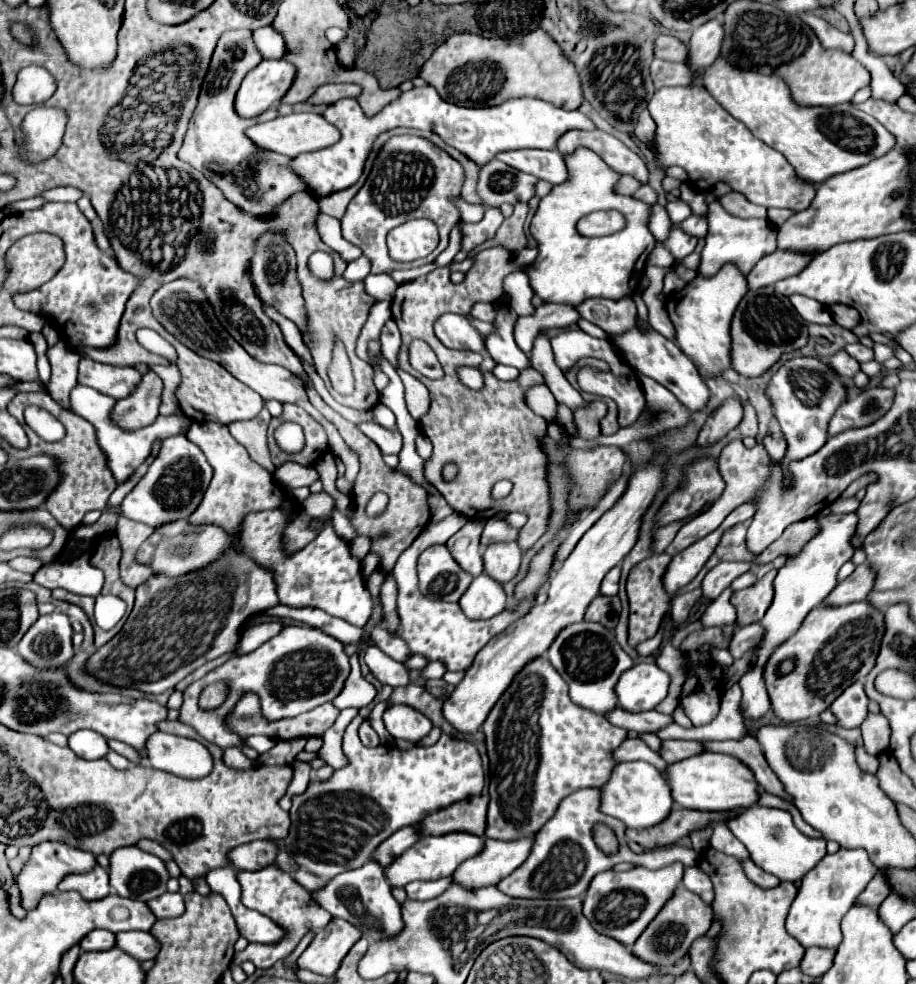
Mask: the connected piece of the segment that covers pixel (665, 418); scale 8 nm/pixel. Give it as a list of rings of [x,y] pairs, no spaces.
[[[636,372],[638,378],[640,378],[640,384],[644,388],[644,394],[646,394],[646,406],[644,406],[644,412],[640,414],[638,422],[632,424],[632,426],[626,426],[626,428],[620,428],[616,434],[612,436],[604,436],[600,434],[598,438],[594,438],[592,442],[584,442],[582,448],[592,448],[592,446],[618,446],[618,448],[624,448],[628,446],[630,442],[636,442],[636,438],[644,438],[644,434],[658,434],[658,432],[668,432],[672,428],[682,428],[682,426],[688,426],[692,422],[692,414],[690,410],[680,402],[676,400],[674,394],[670,394],[668,388],[660,386],[656,380]]]

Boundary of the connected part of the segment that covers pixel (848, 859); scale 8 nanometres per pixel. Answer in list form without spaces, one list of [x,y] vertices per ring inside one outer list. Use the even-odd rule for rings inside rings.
[[[840,848],[836,854],[826,854],[816,868],[812,868],[804,878],[798,890],[796,900],[786,918],[786,930],[794,936],[804,948],[836,948],[842,942],[840,920],[848,906],[856,902],[860,892],[868,886],[868,880],[876,874],[876,866],[870,862],[864,850],[846,850]]]

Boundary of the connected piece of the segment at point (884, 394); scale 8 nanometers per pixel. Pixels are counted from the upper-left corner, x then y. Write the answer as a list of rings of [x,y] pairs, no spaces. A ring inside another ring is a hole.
[[[868,388],[860,392],[856,398],[846,400],[830,420],[828,434],[836,436],[846,428],[864,428],[882,418],[892,408],[894,390],[890,388]]]

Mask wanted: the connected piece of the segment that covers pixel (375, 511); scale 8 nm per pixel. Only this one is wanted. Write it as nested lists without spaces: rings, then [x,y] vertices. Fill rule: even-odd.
[[[374,494],[374,496],[370,498],[368,506],[366,506],[368,516],[378,516],[378,514],[386,508],[386,504],[388,504],[388,496],[384,496],[384,494]]]

